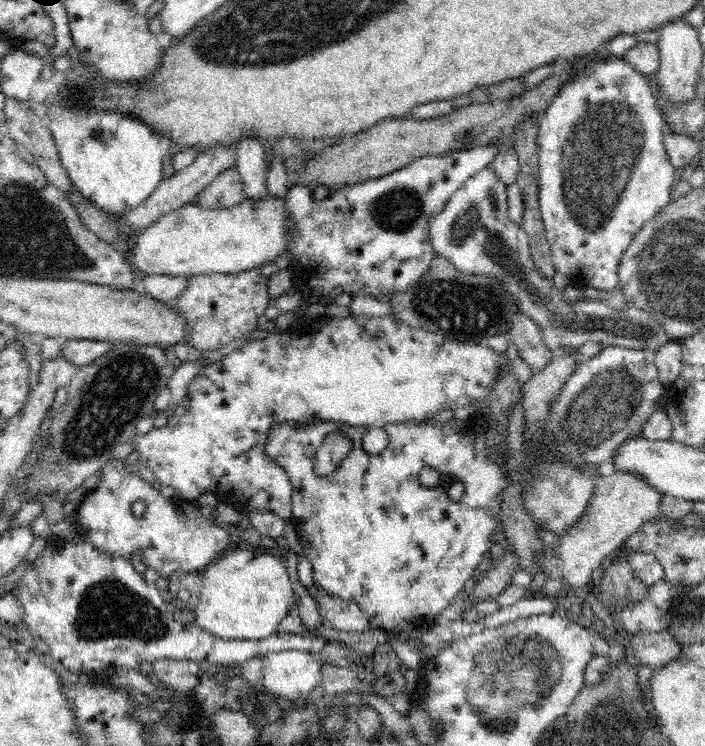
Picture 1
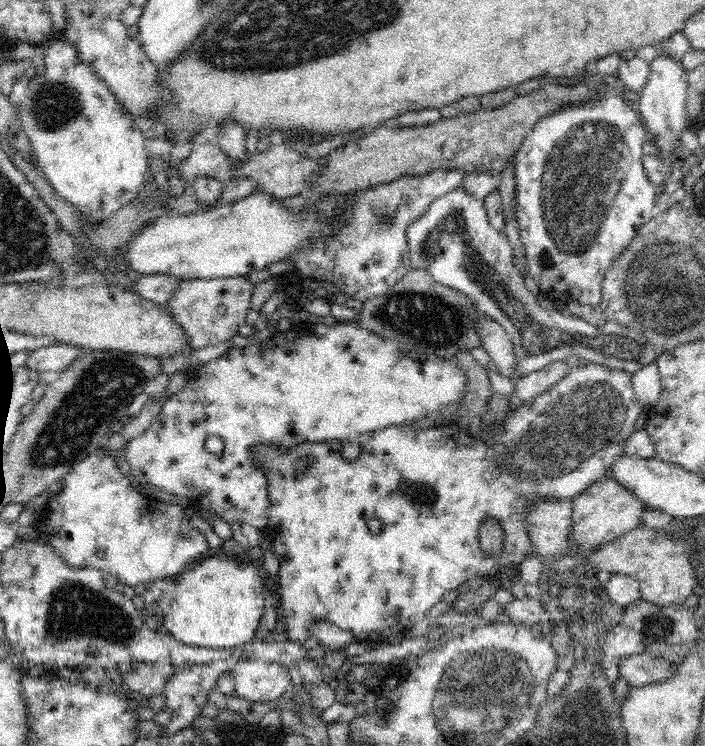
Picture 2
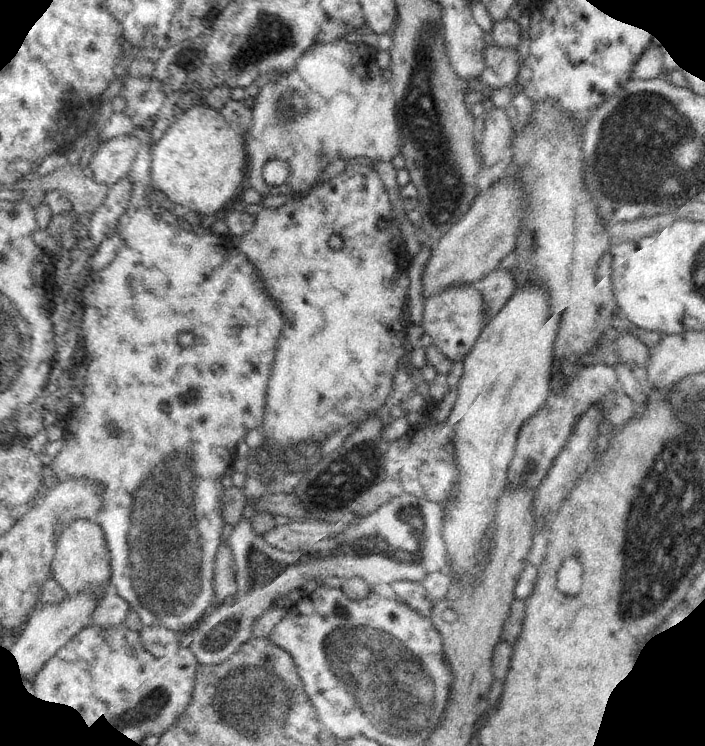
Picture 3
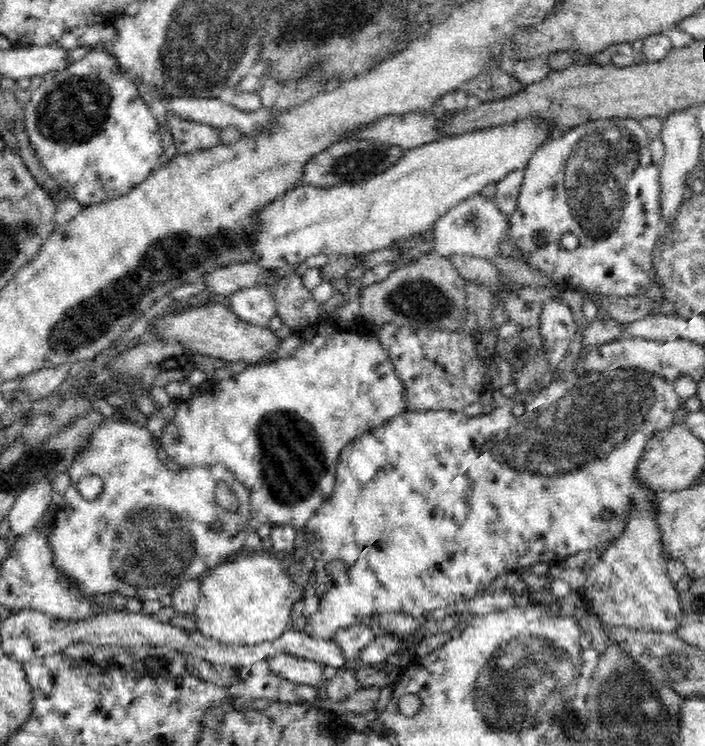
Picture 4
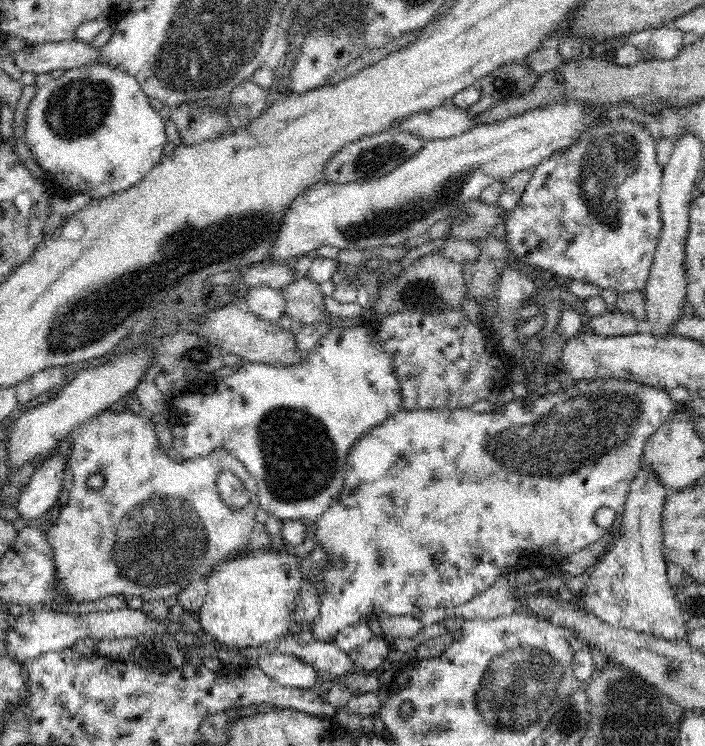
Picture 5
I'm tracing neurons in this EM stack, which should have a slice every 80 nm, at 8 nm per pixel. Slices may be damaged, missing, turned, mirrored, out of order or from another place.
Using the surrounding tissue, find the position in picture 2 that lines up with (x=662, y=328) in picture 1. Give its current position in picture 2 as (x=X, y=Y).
(x=639, y=346)

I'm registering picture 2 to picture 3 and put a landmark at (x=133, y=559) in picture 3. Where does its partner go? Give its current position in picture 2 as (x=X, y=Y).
(x=592, y=456)

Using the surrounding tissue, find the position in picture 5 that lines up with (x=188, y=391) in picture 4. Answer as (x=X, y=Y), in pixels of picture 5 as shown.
(x=193, y=387)

